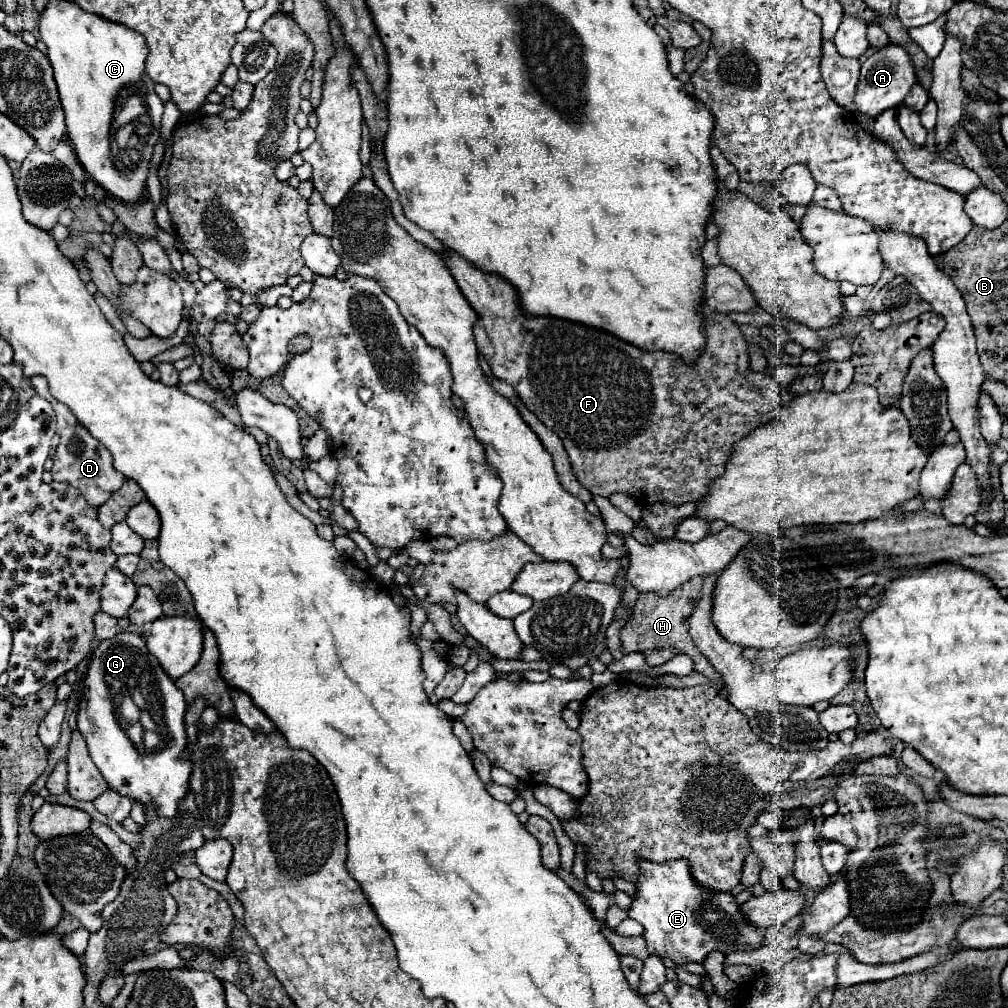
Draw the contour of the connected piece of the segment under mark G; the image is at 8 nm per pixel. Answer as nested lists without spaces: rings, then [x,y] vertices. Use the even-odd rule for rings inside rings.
[[[118,633],[114,639],[100,641],[100,645],[94,649],[94,659],[86,677],[84,699],[80,703],[78,729],[80,733],[84,733],[90,757],[94,765],[100,769],[108,787],[124,797],[130,797],[132,801],[142,803],[144,807],[154,803],[156,815],[166,817],[166,819],[172,819],[176,815],[180,801],[184,801],[184,797],[190,793],[190,775],[194,769],[194,761],[184,757],[186,747],[188,747],[188,735],[186,735],[186,723],[184,723],[186,709],[188,709],[188,703],[184,701],[184,695],[174,685],[174,681],[164,673],[156,657],[152,657],[152,653],[146,649],[144,637],[134,635],[134,633]],[[126,695],[130,695],[132,701],[138,705],[138,709],[146,715],[142,719],[146,721],[150,719],[144,729],[148,729],[148,725],[152,723],[158,723],[158,737],[160,737],[158,745],[154,747],[132,745],[132,739],[126,733],[128,723],[120,717],[120,711],[118,711],[118,705],[122,703],[122,697]]]

